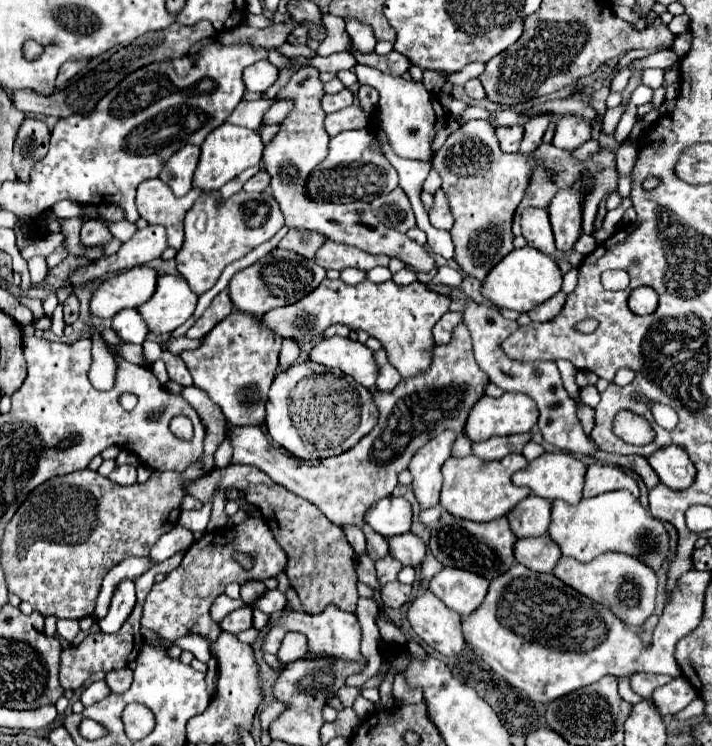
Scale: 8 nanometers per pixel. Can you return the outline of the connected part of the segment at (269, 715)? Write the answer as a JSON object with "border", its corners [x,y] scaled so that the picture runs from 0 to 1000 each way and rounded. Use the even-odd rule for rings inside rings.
{"border":[[[386,940],[386,942],[378,945],[375,950],[369,950],[369,953],[367,953],[367,972],[369,972],[369,977],[378,977],[378,972],[381,972],[400,950],[403,950],[403,945],[395,942],[395,940]]]}

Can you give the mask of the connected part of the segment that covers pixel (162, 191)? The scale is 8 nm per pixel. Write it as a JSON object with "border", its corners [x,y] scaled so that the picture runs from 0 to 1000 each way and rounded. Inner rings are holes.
{"border":[[[226,240],[201,243],[192,253],[192,283],[195,288],[215,302],[229,302],[235,307],[237,331],[254,334],[257,328],[257,294],[260,286],[279,267],[282,256],[268,253],[260,264],[246,264],[237,248]]]}

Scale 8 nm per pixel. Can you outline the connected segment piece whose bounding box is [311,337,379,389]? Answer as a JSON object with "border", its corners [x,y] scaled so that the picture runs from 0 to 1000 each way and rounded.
{"border":[[[482,452],[451,454],[445,465],[437,471],[437,484],[465,495],[479,495],[510,519],[527,521],[532,492],[524,481],[524,471],[504,457]]]}

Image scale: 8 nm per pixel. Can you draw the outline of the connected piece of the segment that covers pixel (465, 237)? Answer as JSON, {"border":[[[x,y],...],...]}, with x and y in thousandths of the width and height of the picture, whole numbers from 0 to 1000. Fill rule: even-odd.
{"border":[[[659,162],[647,168],[639,178],[628,184],[628,189],[619,194],[619,200],[608,210],[608,224],[619,232],[622,248],[619,253],[628,261],[633,286],[639,291],[639,299],[633,304],[633,320],[639,326],[639,350],[642,355],[662,371],[681,377],[687,363],[712,342],[721,336],[721,288],[735,267],[735,256],[743,243],[746,221],[751,216],[765,216],[768,224],[779,227],[779,243],[785,253],[794,253],[810,243],[819,227],[827,229],[827,235],[838,243],[833,248],[833,259],[822,267],[822,291],[819,291],[819,310],[833,312],[833,299],[838,288],[838,275],[847,267],[850,259],[867,256],[867,229],[864,229],[864,208],[858,202],[838,202],[827,218],[805,216],[802,205],[794,205],[791,200],[782,200],[779,194],[760,194],[746,210],[735,210],[732,205],[706,205],[695,173],[684,162]]]}

